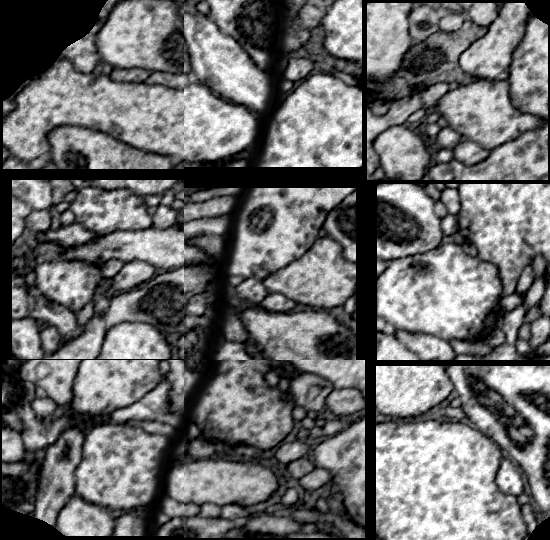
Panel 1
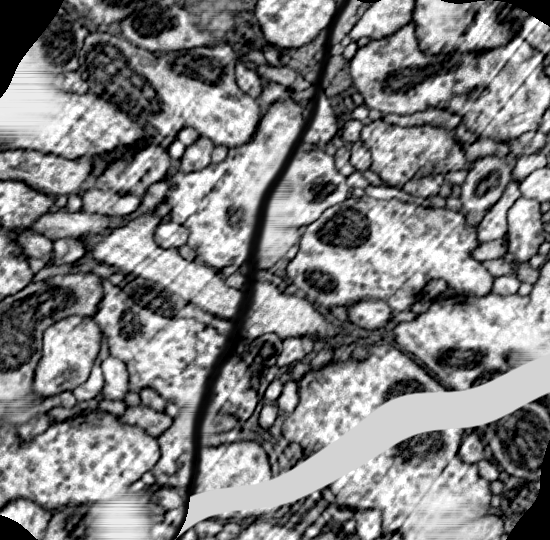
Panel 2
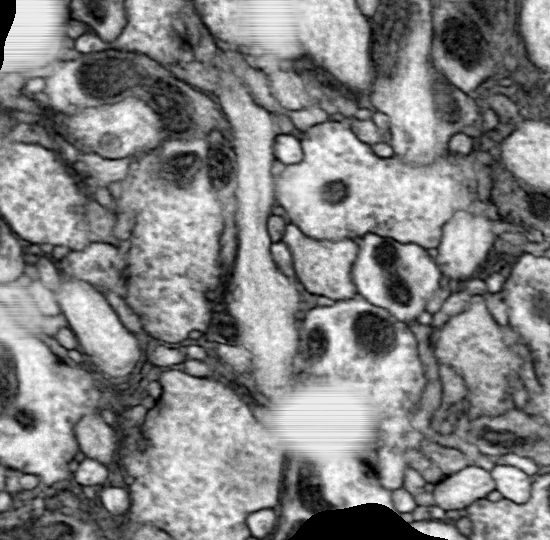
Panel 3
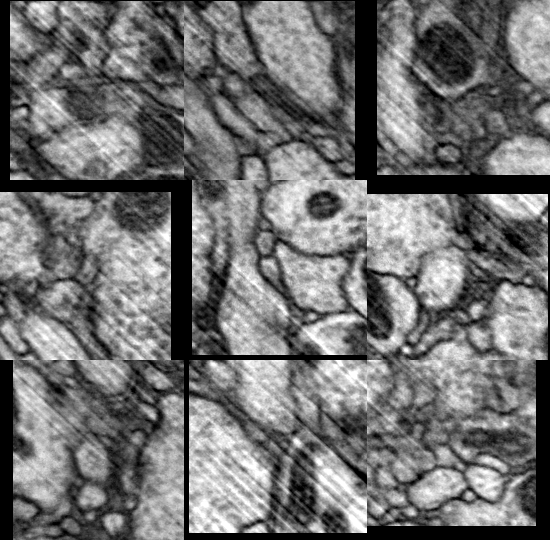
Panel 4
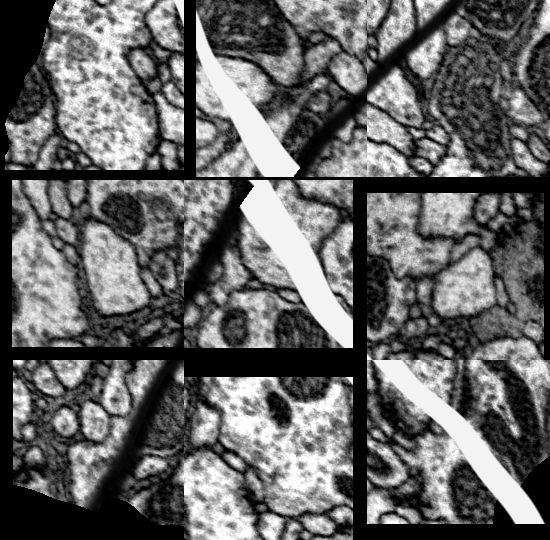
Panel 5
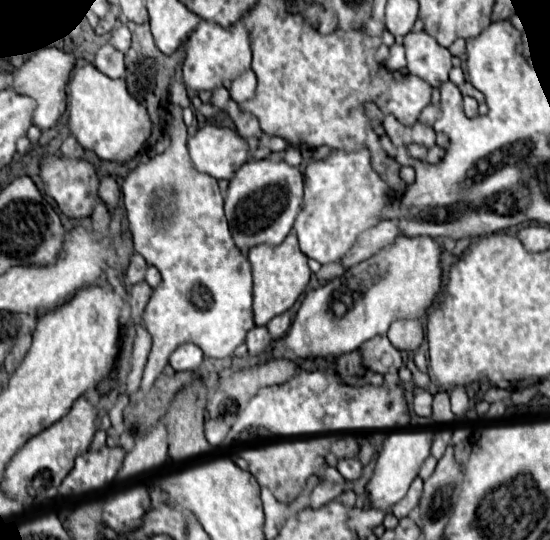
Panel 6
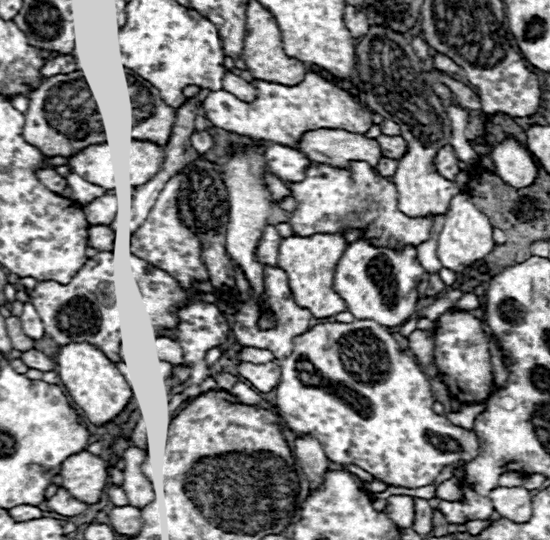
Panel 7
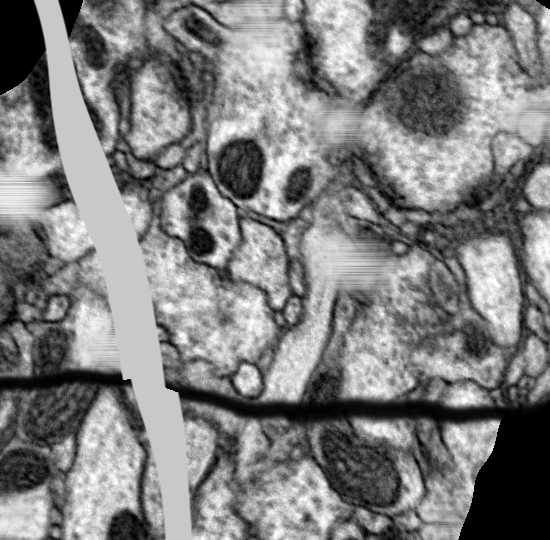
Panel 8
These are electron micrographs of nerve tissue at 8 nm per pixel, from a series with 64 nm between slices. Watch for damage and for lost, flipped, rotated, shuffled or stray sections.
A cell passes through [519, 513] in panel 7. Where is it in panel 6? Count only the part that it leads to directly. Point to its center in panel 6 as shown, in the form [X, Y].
[401, 11]

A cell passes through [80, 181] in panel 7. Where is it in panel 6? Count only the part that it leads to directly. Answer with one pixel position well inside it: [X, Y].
[275, 511]

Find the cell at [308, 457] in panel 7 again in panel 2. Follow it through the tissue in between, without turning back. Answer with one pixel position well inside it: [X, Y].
[370, 313]

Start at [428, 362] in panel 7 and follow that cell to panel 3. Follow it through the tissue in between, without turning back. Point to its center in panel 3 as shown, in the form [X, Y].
[457, 303]

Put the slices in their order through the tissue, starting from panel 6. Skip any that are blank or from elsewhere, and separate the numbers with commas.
6, 1, 4, 3, 2, 8, 5, 7

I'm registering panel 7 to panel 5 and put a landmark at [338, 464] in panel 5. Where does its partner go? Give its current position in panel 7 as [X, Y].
[429, 427]

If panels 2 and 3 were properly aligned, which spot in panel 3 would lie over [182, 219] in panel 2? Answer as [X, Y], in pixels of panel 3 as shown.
[308, 149]

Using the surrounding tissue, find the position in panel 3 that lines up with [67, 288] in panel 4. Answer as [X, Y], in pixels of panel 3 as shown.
[99, 251]

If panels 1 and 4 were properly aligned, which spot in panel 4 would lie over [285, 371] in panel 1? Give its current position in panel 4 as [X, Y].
[206, 315]

